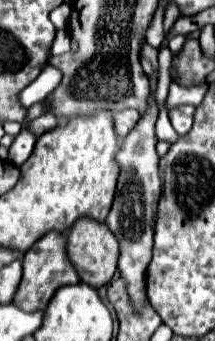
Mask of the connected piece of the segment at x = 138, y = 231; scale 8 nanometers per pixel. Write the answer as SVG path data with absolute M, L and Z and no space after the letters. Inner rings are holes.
M157 71L149 77L151 83L151 95L147 103L147 113L139 117L137 125L133 131L123 139L115 161L119 165L119 179L117 179L117 189L115 189L115 201L107 217L107 227L119 241L119 273L127 279L127 291L135 307L143 305L145 293L143 293L143 281L145 281L145 271L151 261L151 249L153 249L153 227L155 227L155 213L157 213L157 203L161 195L161 177L159 177L159 155L155 151L157 145L157 135L155 135L155 121L157 121L157 101L155 101L155 91L157 91Z

